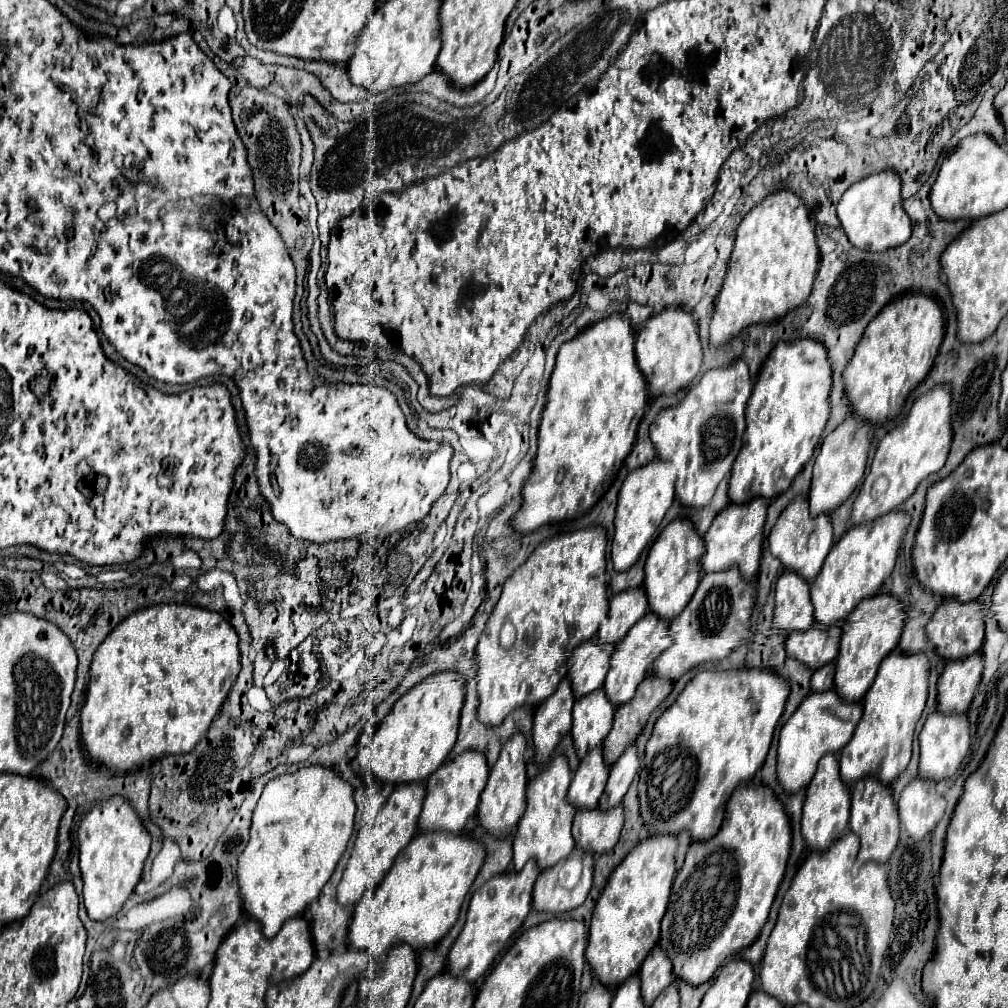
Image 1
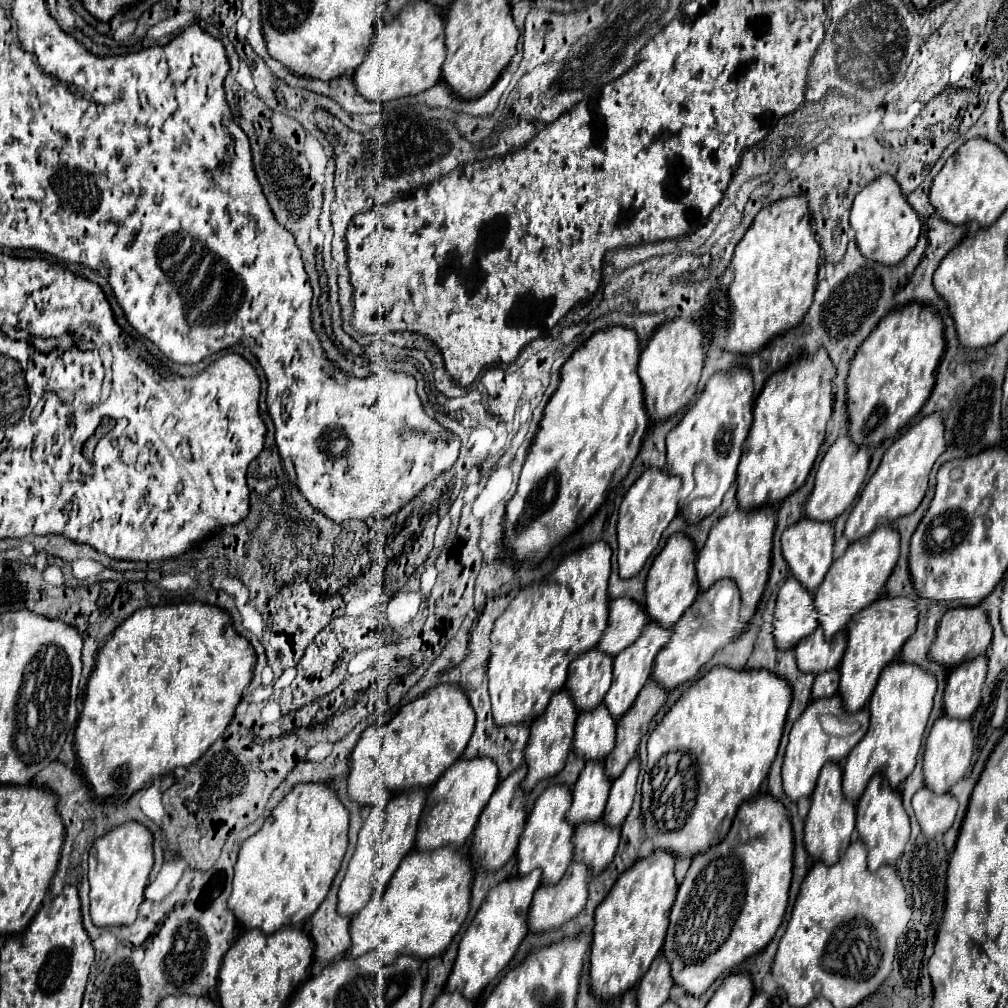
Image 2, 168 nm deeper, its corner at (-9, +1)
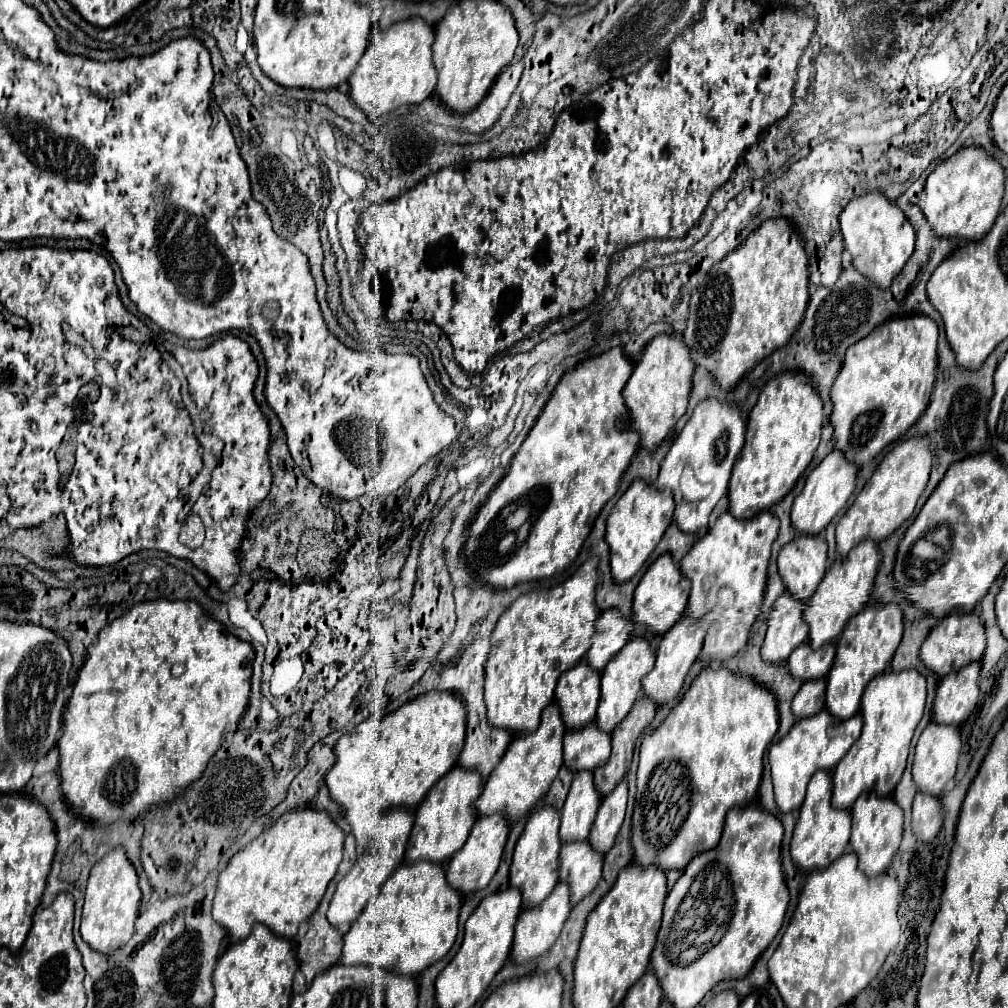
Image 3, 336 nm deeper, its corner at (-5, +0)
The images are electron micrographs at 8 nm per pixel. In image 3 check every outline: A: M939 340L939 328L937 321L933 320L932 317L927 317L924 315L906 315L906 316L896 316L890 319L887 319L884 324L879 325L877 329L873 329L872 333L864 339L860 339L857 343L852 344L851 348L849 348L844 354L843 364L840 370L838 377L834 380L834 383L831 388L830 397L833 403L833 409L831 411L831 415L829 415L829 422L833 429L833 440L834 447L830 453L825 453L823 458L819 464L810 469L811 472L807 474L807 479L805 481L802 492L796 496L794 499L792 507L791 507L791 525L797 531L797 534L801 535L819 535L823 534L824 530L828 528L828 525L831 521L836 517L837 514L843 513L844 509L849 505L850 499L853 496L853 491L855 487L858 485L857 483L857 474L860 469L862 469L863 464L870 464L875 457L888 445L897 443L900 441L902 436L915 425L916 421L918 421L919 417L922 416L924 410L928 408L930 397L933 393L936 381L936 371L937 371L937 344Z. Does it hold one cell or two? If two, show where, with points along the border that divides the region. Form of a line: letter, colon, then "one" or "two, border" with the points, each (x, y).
A: two, border (833, 449), (839, 450), (847, 460), (851, 461), (859, 469)

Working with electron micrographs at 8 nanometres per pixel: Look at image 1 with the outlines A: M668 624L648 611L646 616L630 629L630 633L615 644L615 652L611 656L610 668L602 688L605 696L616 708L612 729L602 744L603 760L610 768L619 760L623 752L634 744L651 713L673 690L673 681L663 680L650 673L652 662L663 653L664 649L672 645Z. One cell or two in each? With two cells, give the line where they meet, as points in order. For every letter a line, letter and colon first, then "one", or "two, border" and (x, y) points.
A: two, border (649, 671), (640, 681), (631, 698), (616, 708)

